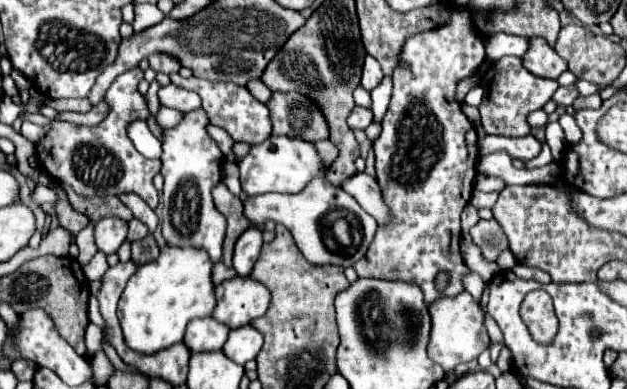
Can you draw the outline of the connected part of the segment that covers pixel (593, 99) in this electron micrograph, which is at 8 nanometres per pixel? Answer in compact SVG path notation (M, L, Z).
M592 94L592 96L578 96L578 100L574 100L574 108L580 110L580 108L598 108L602 104L602 98L598 94Z

